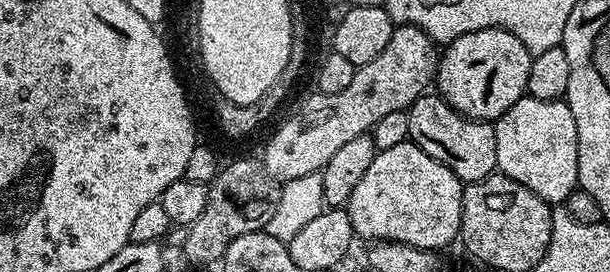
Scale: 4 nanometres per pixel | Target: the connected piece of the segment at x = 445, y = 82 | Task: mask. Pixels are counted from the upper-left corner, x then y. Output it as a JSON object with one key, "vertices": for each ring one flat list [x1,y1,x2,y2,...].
{"vertices":[[505,29,470,31,443,46,434,78,435,92,463,117,495,123,503,113,510,111,510,107,514,107,514,103,518,103,520,97,527,94,533,56,534,54,522,43,522,39,518,39,518,35,510,35,510,31]]}

